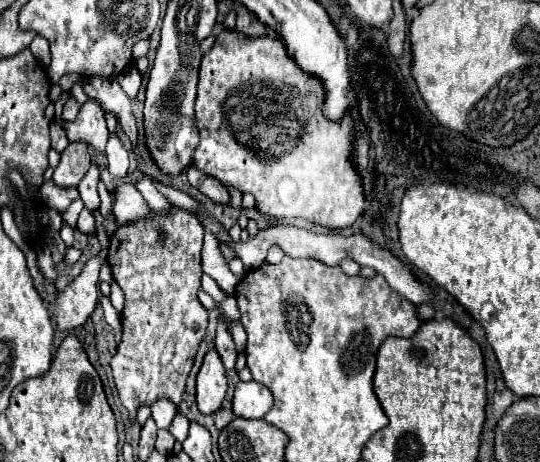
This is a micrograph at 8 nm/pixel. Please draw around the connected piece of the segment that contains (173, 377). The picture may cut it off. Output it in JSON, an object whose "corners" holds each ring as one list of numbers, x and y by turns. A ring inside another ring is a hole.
{"corners":[[171,206,167,212,151,210,147,218,123,224,111,234,107,262,113,270,115,282,125,294,125,308,121,312,123,340,117,346,117,354,111,360,115,386,123,406,129,410,131,420,141,404,151,404,157,398,171,398,175,404,181,402,185,390,185,378,193,366,199,342,207,330,207,310,197,298,201,280,201,246,203,246,203,226,187,210]]}

